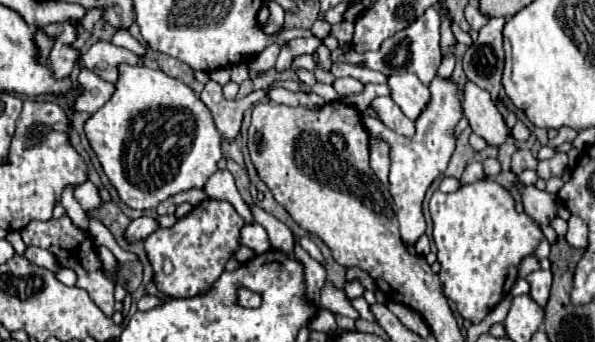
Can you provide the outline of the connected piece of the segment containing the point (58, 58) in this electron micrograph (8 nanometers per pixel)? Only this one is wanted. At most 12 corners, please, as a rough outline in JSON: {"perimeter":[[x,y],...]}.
{"perimeter":[[71,23],[37,27],[51,41],[54,77],[67,77],[79,57]]}

